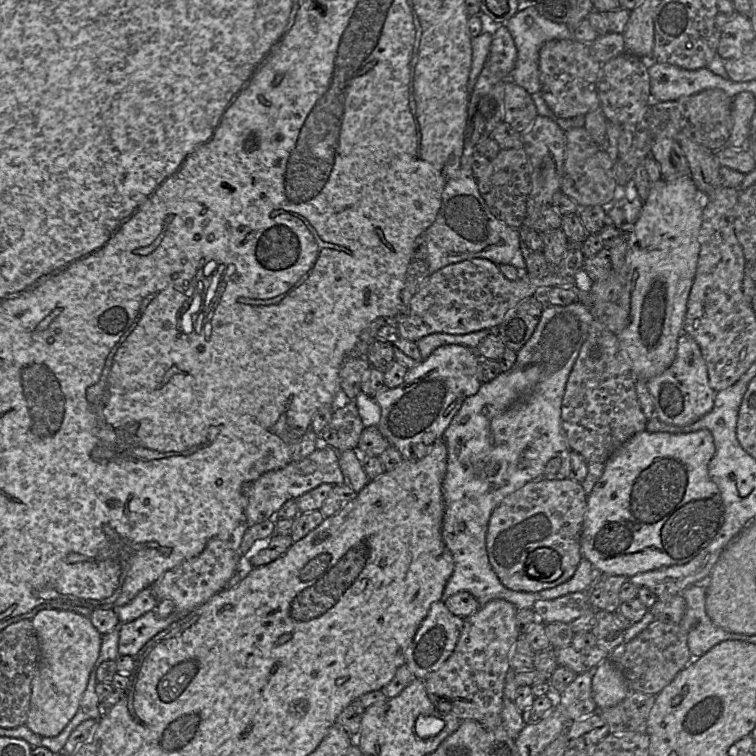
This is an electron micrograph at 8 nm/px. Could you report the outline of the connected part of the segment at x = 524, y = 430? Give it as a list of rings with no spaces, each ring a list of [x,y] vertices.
[[[576,302],[567,306],[546,305],[543,309],[539,323],[536,326],[536,329],[534,330],[532,336],[529,338],[526,344],[518,352],[516,352],[517,359],[514,365],[512,366],[512,368],[508,371],[501,372],[492,381],[482,383],[476,394],[469,396],[464,400],[464,402],[462,403],[462,406],[460,407],[456,415],[451,420],[449,426],[445,430],[442,439],[444,440],[447,446],[448,455],[447,455],[446,474],[442,483],[443,499],[444,499],[442,538],[447,548],[450,550],[452,554],[453,561],[454,561],[454,570],[451,577],[449,578],[449,580],[447,581],[445,585],[445,588],[441,596],[441,601],[445,602],[450,596],[460,591],[467,591],[476,598],[480,606],[483,606],[489,601],[494,600],[494,599],[503,599],[512,603],[518,610],[521,610],[521,609],[533,608],[533,604],[537,600],[537,598],[549,600],[549,599],[558,598],[560,596],[566,595],[569,593],[586,592],[588,590],[589,583],[590,583],[591,570],[594,567],[585,558],[581,559],[575,573],[569,580],[567,580],[566,582],[554,588],[548,588],[548,589],[542,590],[538,594],[534,594],[531,592],[513,591],[506,588],[499,580],[498,576],[496,575],[495,571],[493,570],[489,562],[488,554],[486,550],[486,531],[487,531],[490,515],[493,512],[493,510],[499,505],[499,503],[508,494],[521,488],[527,482],[530,482],[536,479],[543,479],[546,464],[550,459],[555,458],[555,457],[560,457],[562,459],[561,468],[558,471],[558,473],[555,474],[554,476],[555,479],[563,480],[563,479],[568,478],[569,472],[570,472],[570,462],[569,462],[569,455],[568,455],[570,451],[570,447],[562,428],[562,420],[561,420],[562,399],[565,392],[565,386],[566,386],[569,374],[579,355],[580,349],[588,336],[589,328],[593,320],[594,320],[594,316],[591,312],[591,308],[586,303]]]

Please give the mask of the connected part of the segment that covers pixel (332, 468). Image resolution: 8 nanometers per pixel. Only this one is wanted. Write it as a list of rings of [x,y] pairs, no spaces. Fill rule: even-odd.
[[[319,444],[319,446],[301,461],[290,461],[286,466],[271,470],[258,479],[244,485],[247,506],[244,512],[244,526],[253,525],[266,519],[276,519],[276,513],[289,499],[297,499],[317,486],[329,483],[343,484],[344,476],[339,465],[339,455],[334,448]]]

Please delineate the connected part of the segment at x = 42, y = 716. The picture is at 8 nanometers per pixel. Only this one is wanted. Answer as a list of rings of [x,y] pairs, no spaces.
[[[56,608],[38,611],[31,621],[39,640],[40,659],[32,680],[30,709],[25,726],[40,737],[55,737],[78,711],[100,653],[102,635],[88,617]]]

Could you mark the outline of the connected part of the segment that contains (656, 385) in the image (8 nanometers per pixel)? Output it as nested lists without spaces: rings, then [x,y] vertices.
[[[686,332],[678,339],[675,360],[662,374],[648,380],[648,389],[658,419],[675,426],[692,424],[709,413],[714,406],[717,393],[710,386],[708,369],[699,345]]]

